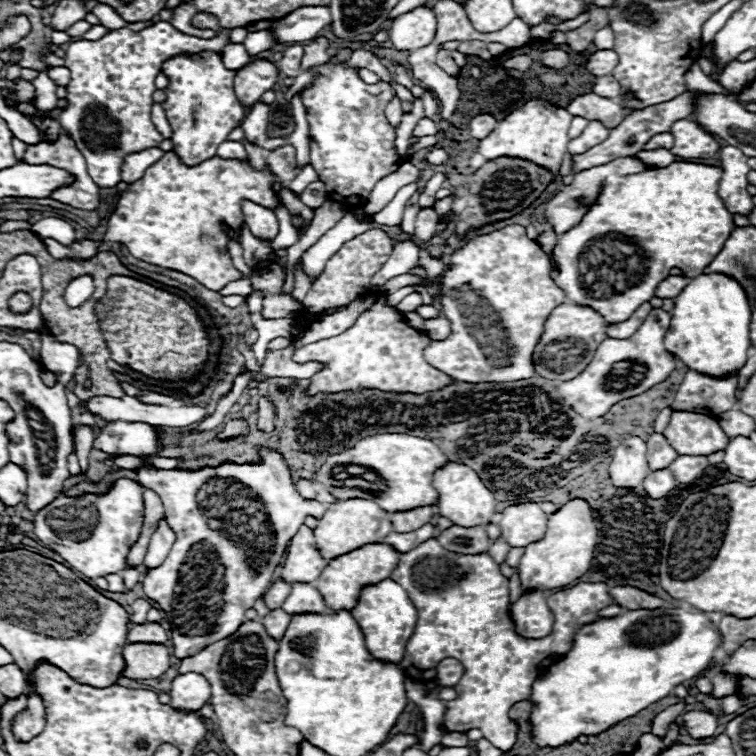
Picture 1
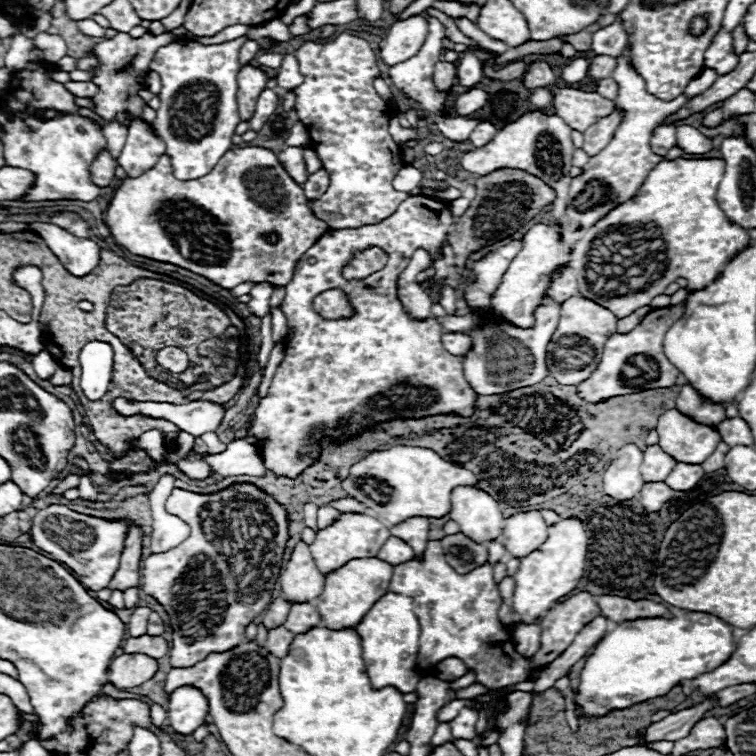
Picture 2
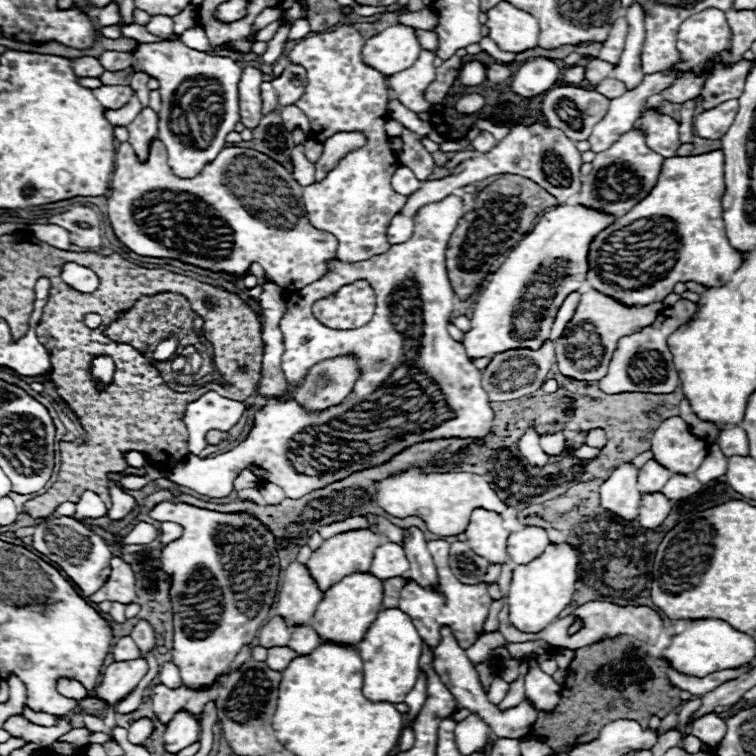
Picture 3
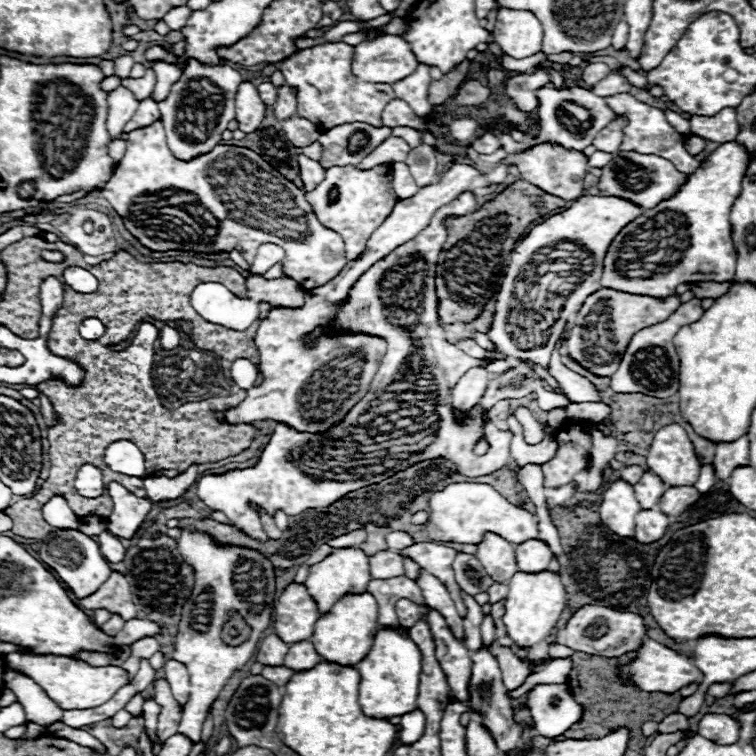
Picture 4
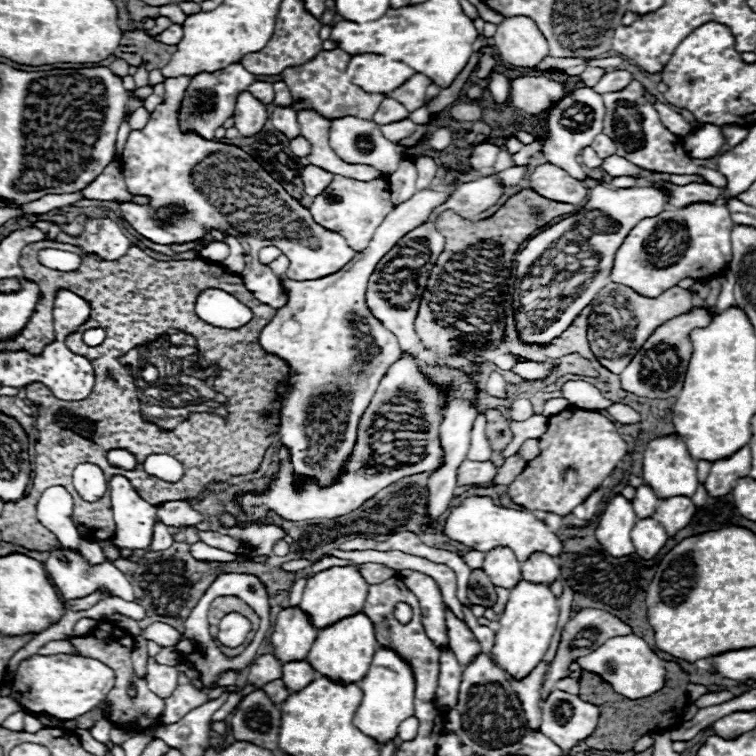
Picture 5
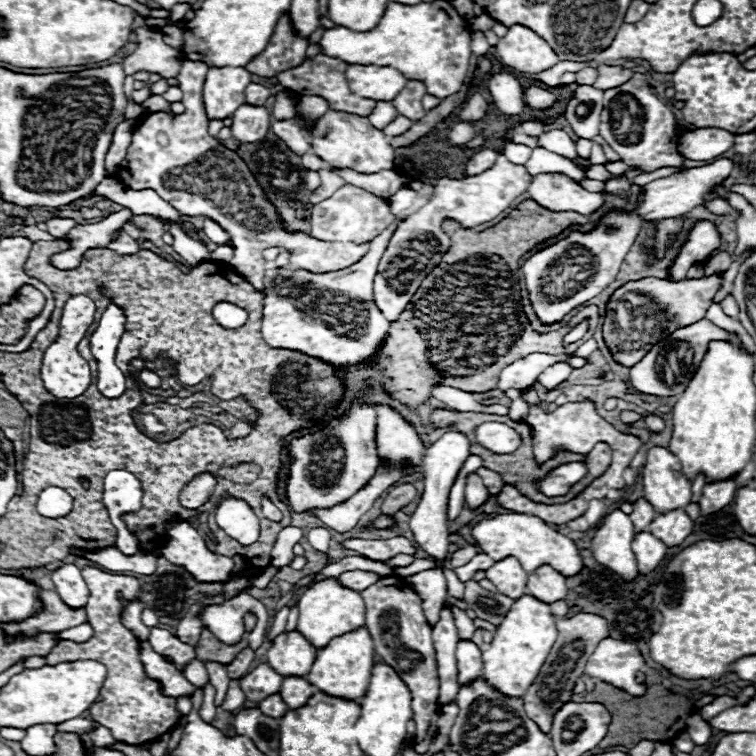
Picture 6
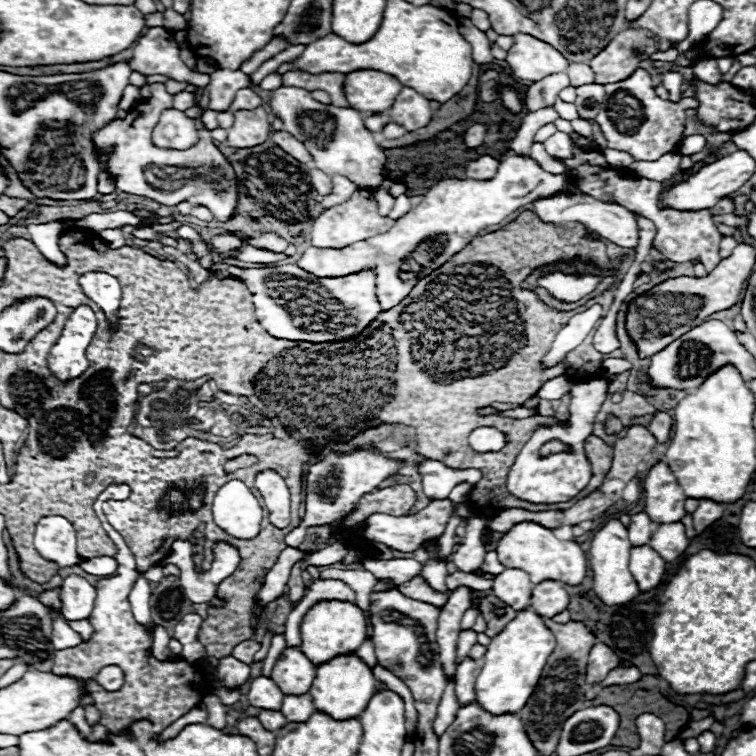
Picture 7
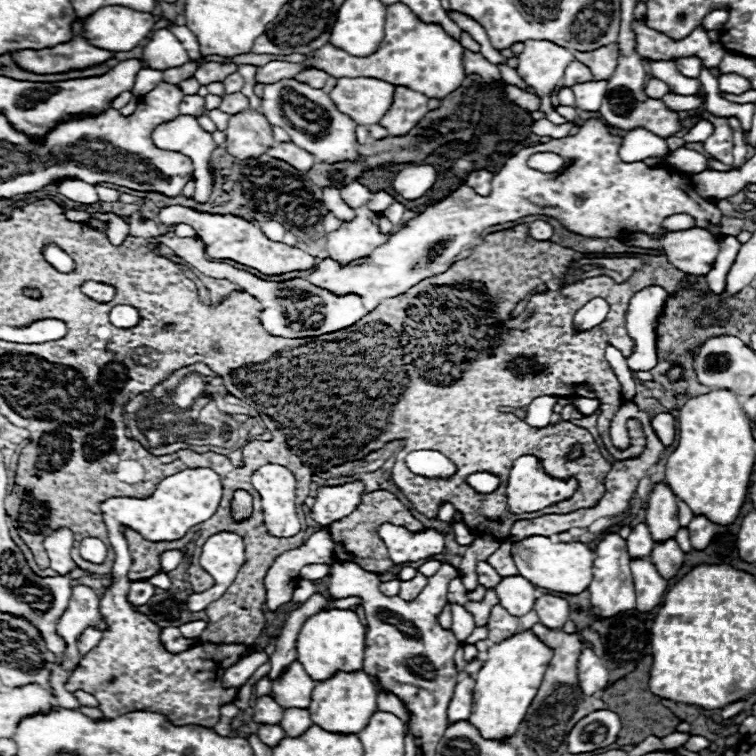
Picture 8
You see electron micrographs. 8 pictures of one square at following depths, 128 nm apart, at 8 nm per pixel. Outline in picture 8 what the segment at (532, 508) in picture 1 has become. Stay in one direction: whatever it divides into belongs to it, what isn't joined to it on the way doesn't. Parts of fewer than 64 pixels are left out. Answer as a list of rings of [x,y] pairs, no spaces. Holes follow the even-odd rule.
[[[542,594],[540,598],[536,598],[534,610],[538,612],[538,618],[544,626],[556,628],[556,630],[562,628],[562,624],[568,620],[568,614],[570,614],[568,602],[554,594]]]

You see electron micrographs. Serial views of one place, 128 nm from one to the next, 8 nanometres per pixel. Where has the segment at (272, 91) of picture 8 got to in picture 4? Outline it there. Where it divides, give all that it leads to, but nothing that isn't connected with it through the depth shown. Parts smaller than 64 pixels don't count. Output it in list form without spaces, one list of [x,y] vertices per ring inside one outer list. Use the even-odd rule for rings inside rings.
[[[364,122],[342,124],[320,134],[318,142],[322,144],[322,158],[318,160],[322,168],[358,164],[366,158],[384,138],[391,135],[392,128],[372,128]]]

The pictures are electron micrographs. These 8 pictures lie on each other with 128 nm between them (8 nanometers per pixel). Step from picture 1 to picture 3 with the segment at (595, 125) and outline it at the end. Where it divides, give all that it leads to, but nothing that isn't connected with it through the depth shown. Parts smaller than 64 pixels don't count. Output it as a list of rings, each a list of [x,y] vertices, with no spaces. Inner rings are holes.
[[[650,74],[650,76],[644,76],[644,80],[638,88],[626,92],[624,96],[610,100],[608,114],[602,118],[602,122],[598,122],[594,126],[594,132],[588,138],[590,150],[604,152],[606,148],[610,148],[610,144],[614,144],[614,140],[618,140],[618,136],[622,136],[624,132],[628,132],[634,126],[644,100],[648,96],[656,94],[660,88],[664,90],[670,84],[672,84],[670,74]]]

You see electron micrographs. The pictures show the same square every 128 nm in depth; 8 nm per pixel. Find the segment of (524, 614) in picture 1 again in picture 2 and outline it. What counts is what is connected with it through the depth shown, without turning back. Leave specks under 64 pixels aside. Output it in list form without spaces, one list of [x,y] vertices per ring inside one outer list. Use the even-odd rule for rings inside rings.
[[[518,622],[516,632],[514,632],[514,646],[516,646],[516,650],[522,656],[532,656],[540,648],[540,632],[542,632],[540,622],[534,622],[534,624]]]

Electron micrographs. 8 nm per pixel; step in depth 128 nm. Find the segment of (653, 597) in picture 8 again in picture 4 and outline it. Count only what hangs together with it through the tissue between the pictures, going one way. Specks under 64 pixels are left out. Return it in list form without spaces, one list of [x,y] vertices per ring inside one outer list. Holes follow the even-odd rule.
[[[658,508],[640,510],[636,516],[636,540],[644,542],[644,544],[660,540],[670,522],[672,522],[672,518],[666,516],[664,512],[660,512]]]

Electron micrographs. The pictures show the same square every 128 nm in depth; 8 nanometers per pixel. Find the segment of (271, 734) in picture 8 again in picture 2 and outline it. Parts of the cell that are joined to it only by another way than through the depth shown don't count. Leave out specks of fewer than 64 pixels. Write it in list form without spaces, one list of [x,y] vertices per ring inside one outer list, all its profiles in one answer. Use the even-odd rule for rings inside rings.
[[[284,626],[272,628],[272,630],[268,632],[268,638],[266,638],[266,650],[268,650],[270,654],[282,658],[282,656],[286,656],[292,638],[294,638],[294,634],[292,634],[290,630],[286,630]]]

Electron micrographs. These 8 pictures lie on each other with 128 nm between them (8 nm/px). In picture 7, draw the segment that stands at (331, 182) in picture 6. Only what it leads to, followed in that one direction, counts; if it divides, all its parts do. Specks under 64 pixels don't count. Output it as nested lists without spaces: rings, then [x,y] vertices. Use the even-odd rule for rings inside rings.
[[[334,174],[332,176],[332,192],[328,196],[322,198],[322,206],[328,208],[328,206],[334,206],[334,204],[340,204],[344,202],[354,190],[358,190],[358,186],[354,182],[350,182],[346,176],[340,176],[340,174]]]

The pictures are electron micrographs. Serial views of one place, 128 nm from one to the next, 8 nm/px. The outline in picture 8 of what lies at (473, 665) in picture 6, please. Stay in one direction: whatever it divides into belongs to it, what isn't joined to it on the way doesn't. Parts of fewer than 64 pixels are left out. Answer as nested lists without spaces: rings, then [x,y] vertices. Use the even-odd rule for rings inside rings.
[[[464,676],[456,688],[454,688],[454,696],[448,704],[448,722],[456,722],[456,720],[468,720],[470,716],[470,708],[472,708],[472,688],[474,688],[474,676]]]

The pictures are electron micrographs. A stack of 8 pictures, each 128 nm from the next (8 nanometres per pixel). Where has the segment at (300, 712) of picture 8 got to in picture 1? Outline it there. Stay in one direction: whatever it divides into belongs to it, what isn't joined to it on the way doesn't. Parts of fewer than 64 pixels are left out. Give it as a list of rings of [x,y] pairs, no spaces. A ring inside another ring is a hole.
[[[292,584],[290,596],[284,600],[282,608],[292,616],[300,612],[326,612],[326,604],[320,596],[320,592],[312,584]]]

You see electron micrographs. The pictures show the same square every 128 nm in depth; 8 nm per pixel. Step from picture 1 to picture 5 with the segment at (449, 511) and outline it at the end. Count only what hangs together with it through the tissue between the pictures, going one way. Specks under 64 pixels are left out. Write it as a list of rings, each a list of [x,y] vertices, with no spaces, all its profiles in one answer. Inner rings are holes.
[[[494,548],[486,552],[482,570],[490,576],[492,584],[500,588],[514,588],[514,584],[522,578],[520,562],[510,548]]]

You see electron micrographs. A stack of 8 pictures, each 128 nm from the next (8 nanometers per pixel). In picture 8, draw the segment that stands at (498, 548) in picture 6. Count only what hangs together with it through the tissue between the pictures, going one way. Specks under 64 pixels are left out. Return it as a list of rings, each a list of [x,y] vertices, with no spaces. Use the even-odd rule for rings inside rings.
[[[526,536],[520,542],[512,542],[512,558],[526,580],[536,586],[542,586],[552,592],[566,592],[566,594],[580,594],[588,588],[592,580],[592,562],[594,552],[582,542],[558,542],[552,544],[546,536]]]

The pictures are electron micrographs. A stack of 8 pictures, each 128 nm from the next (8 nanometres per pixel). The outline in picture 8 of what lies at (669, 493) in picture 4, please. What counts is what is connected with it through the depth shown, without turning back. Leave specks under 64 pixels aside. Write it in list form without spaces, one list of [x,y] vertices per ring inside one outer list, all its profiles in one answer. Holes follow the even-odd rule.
[[[670,538],[670,540],[654,544],[650,560],[654,562],[654,566],[658,568],[662,578],[668,580],[668,578],[672,578],[680,570],[682,560],[684,560],[684,552],[680,550],[678,542],[674,538]]]

